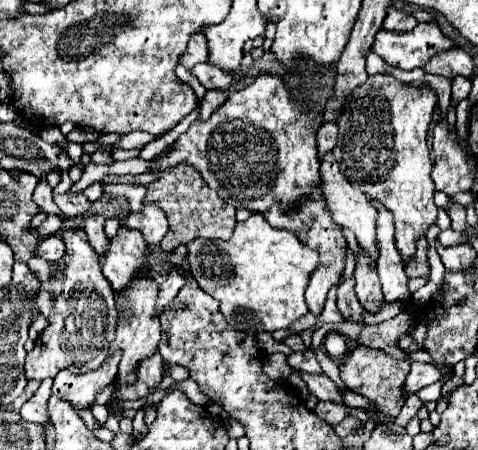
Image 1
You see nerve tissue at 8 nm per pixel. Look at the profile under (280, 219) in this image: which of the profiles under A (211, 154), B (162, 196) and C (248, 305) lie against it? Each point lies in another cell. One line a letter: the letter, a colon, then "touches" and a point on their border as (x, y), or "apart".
A: touches (294, 205)
B: apart
C: touches (303, 245)

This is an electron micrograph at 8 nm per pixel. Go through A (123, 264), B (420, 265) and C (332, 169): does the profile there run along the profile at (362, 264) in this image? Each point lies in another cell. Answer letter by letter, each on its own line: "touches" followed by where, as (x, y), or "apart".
A: apart
B: apart
C: touches (366, 253)

